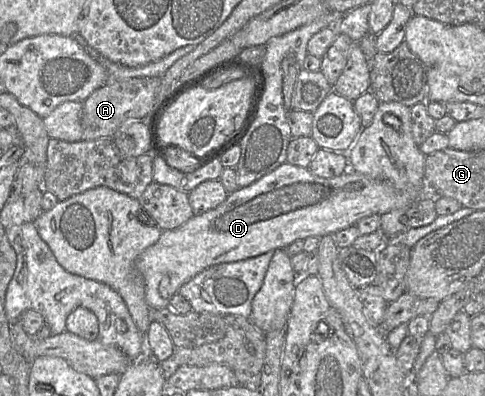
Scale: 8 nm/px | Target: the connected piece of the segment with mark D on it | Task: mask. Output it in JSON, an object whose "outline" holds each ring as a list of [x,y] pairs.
{"outline":[[[285,162],[251,185],[229,193],[218,207],[193,216],[177,229],[162,231],[159,240],[145,249],[135,261],[135,268],[144,282],[146,303],[152,310],[167,308],[171,298],[182,285],[210,266],[245,260],[276,249],[285,249],[299,239],[334,235],[343,229],[356,226],[362,218],[374,214],[382,215],[396,209],[396,201],[397,190],[390,182],[373,179],[357,172],[322,178],[308,168]]]}

